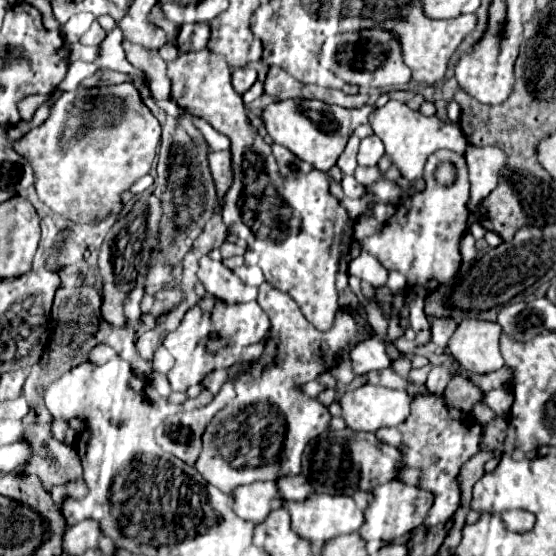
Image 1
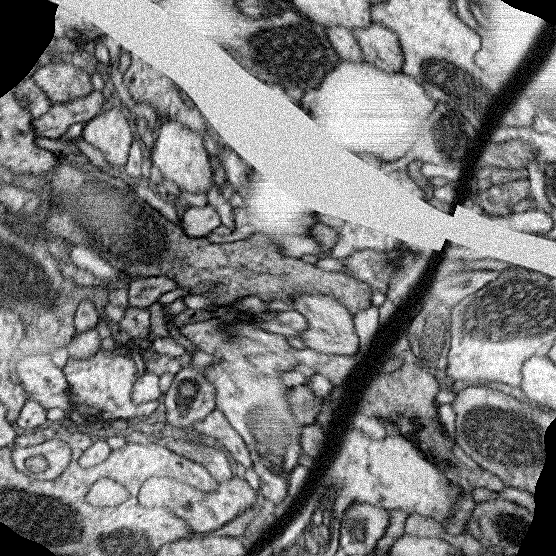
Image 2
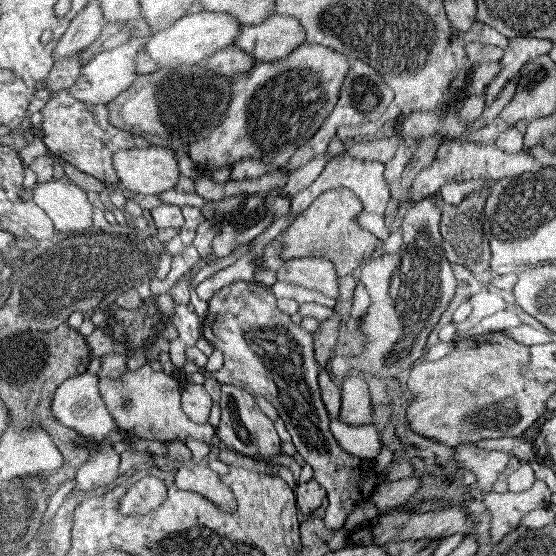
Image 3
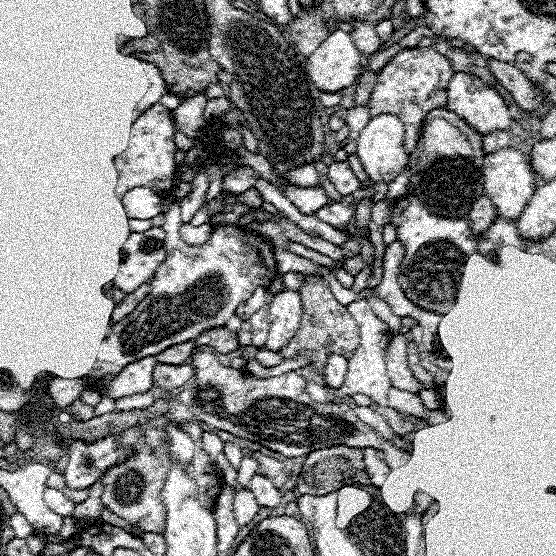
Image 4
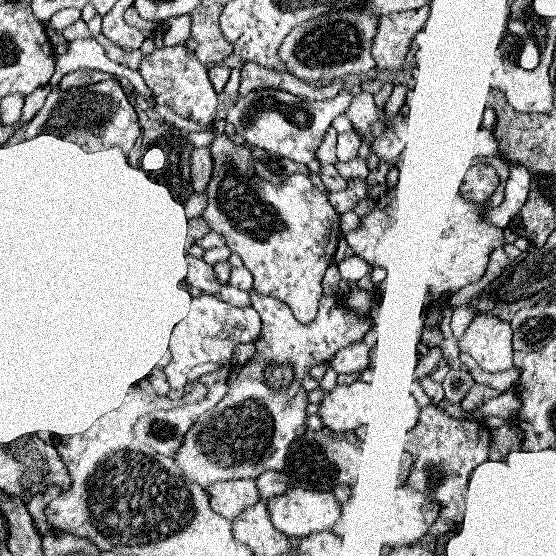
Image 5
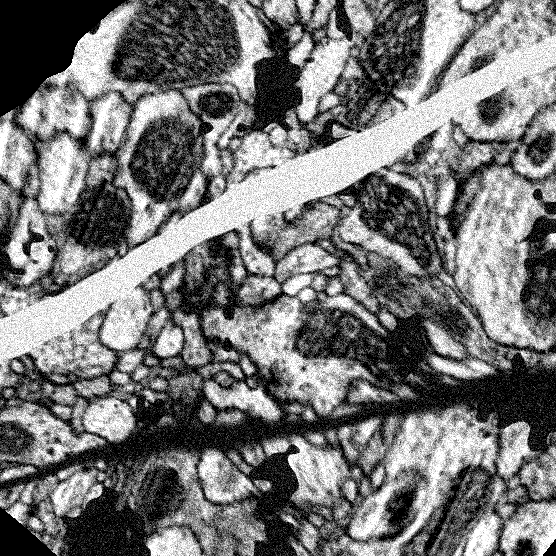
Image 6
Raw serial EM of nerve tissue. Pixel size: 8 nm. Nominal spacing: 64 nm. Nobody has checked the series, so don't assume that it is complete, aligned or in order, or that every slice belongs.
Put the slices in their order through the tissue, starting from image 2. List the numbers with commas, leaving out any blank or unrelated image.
2, 4, 3, 6, 1, 5

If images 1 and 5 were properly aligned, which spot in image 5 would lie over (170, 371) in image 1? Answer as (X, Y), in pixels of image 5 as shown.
(166, 370)

